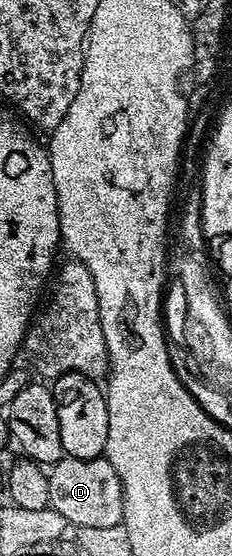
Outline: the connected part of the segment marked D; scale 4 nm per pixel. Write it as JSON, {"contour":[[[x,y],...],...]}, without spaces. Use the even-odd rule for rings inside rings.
{"contour":[[[63,458],[52,464],[48,472],[51,485],[49,506],[63,513],[66,524],[74,528],[110,528],[119,526],[125,517],[125,498],[119,473],[111,466],[108,459],[71,459]]]}

